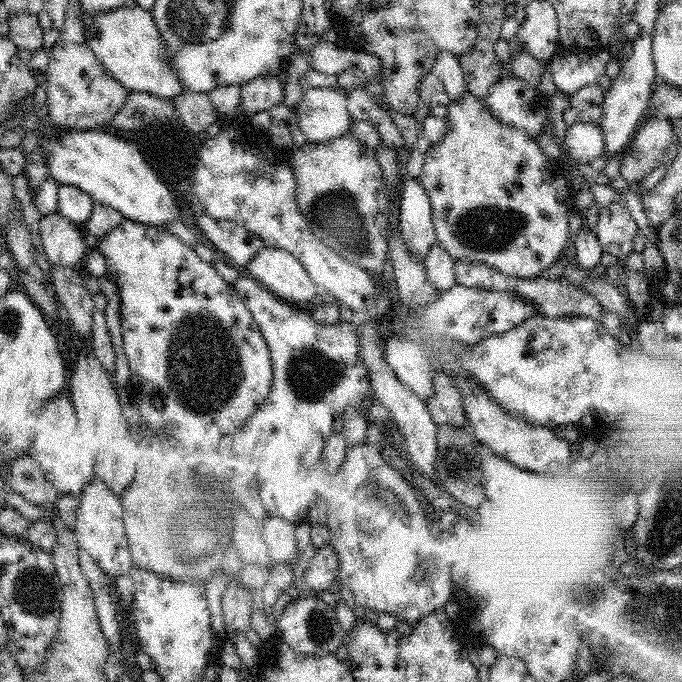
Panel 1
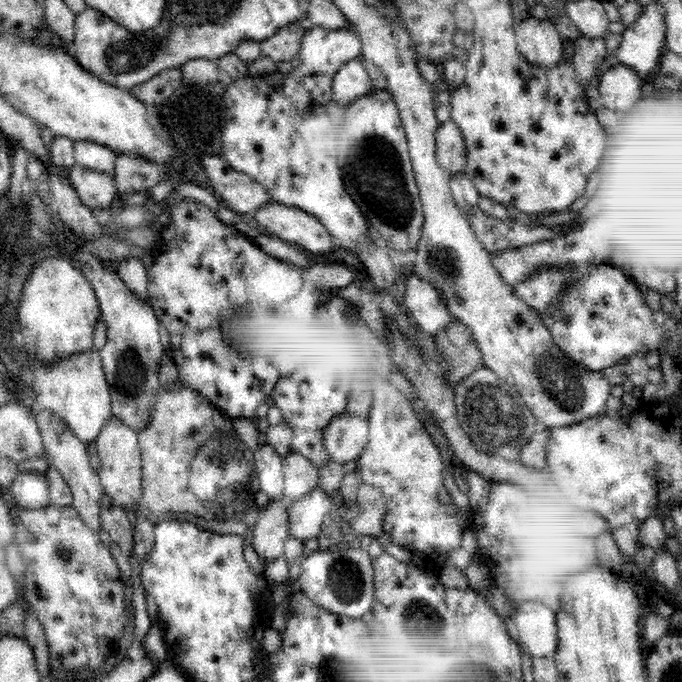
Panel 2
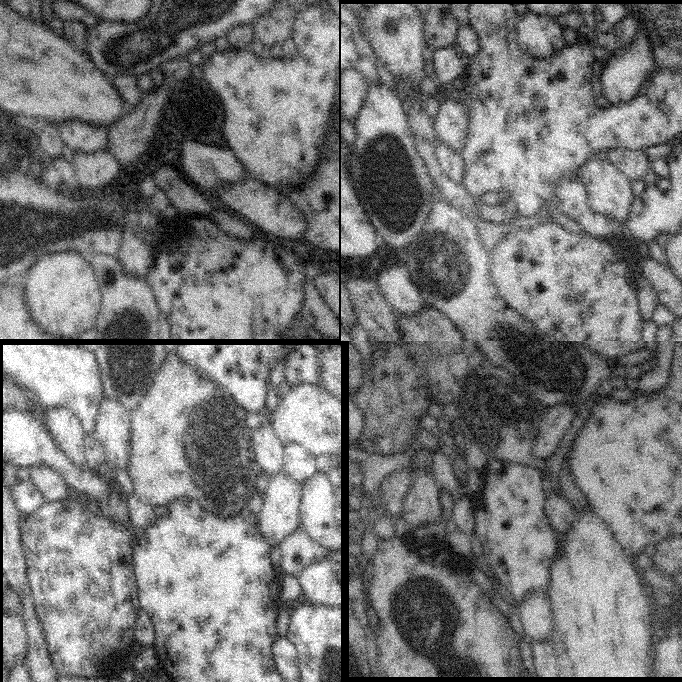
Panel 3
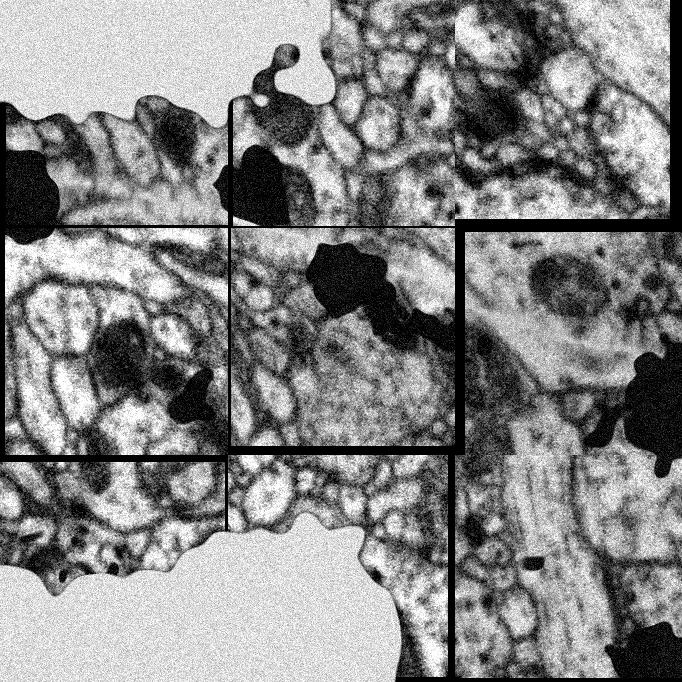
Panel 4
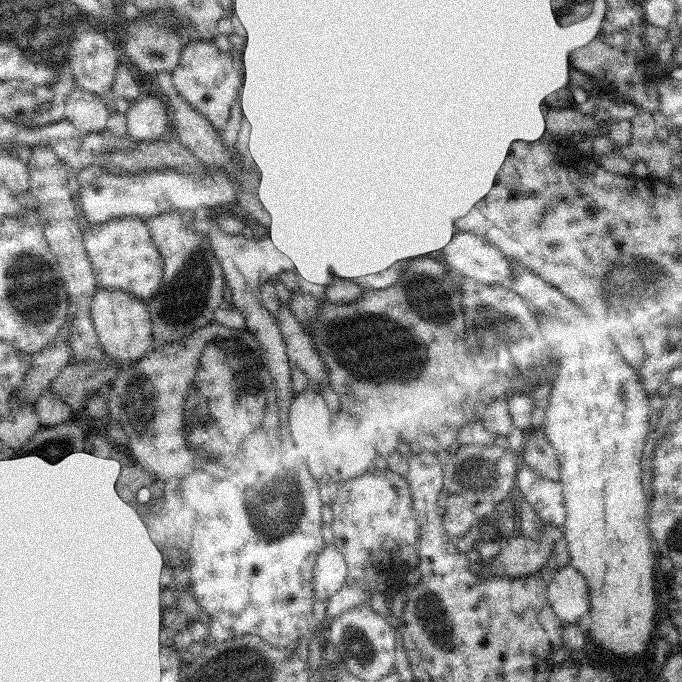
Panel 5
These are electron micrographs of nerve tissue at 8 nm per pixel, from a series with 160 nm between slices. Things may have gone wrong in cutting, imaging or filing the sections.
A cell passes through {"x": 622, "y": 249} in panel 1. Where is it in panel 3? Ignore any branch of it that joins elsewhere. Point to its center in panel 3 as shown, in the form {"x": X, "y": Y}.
{"x": 609, "y": 192}

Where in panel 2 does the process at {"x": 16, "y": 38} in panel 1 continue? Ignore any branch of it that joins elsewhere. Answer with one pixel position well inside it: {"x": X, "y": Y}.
{"x": 61, "y": 20}

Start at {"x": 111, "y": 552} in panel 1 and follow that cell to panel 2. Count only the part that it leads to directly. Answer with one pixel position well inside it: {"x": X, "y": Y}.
{"x": 119, "y": 447}

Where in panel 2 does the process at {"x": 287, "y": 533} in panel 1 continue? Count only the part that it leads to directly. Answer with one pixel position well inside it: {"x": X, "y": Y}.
{"x": 301, "y": 478}

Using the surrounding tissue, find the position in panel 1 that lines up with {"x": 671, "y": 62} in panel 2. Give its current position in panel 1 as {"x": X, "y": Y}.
{"x": 644, "y": 111}

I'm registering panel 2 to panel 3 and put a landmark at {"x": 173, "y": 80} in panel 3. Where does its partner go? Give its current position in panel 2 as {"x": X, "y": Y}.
{"x": 175, "y": 83}

